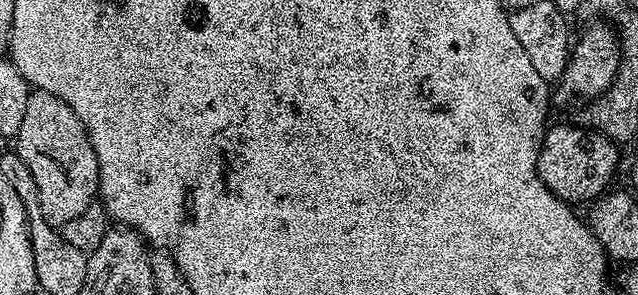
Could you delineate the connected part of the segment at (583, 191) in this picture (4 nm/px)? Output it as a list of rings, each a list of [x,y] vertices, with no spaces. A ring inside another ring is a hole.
[[[557,123],[553,127],[552,124],[541,141],[541,152],[537,158],[537,172],[547,189],[551,189],[557,199],[570,205],[585,202],[588,204],[604,195],[617,171],[618,144],[601,131],[592,130],[585,125],[580,126]]]

